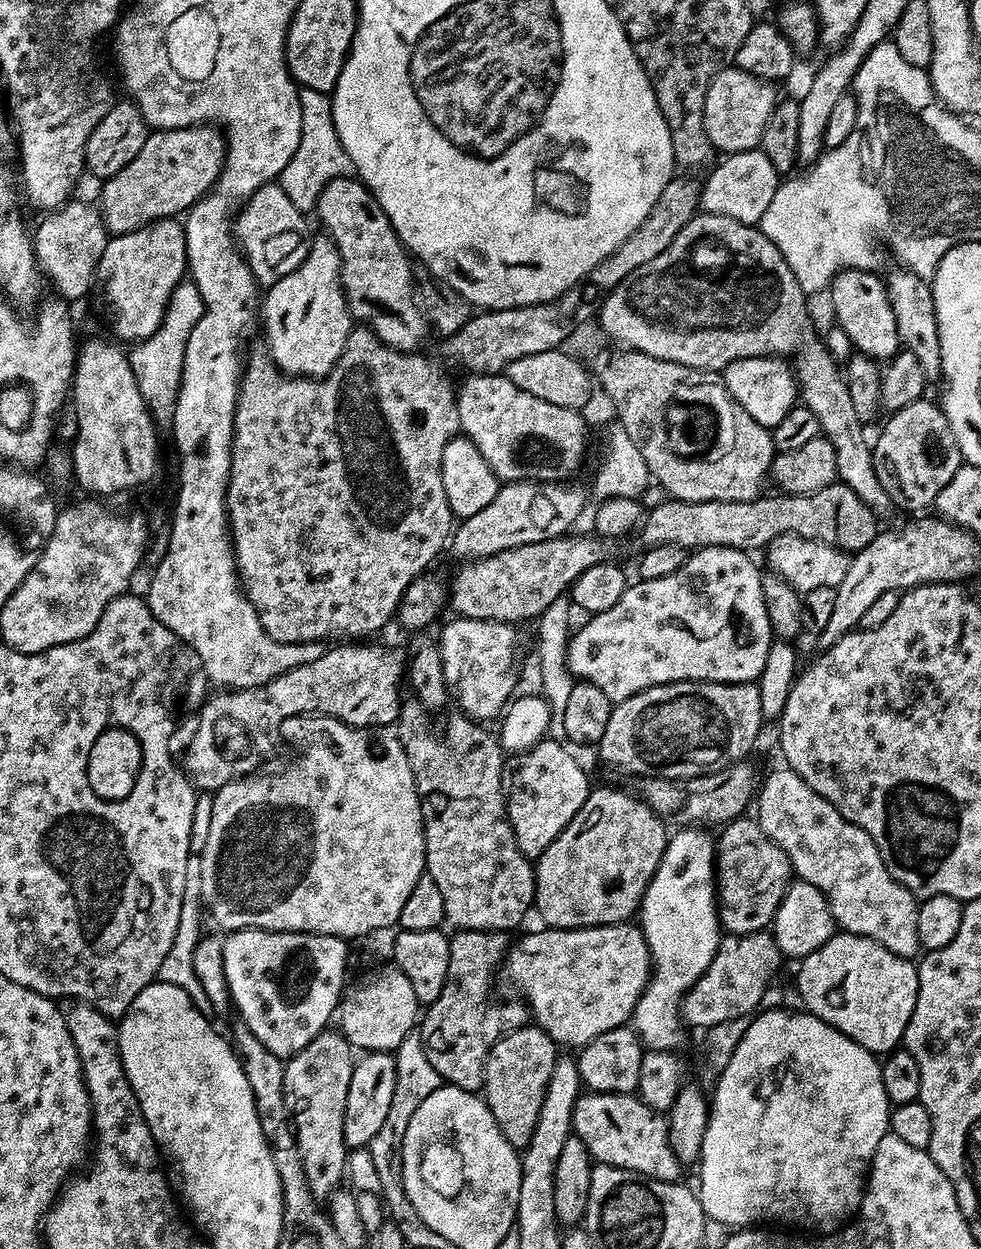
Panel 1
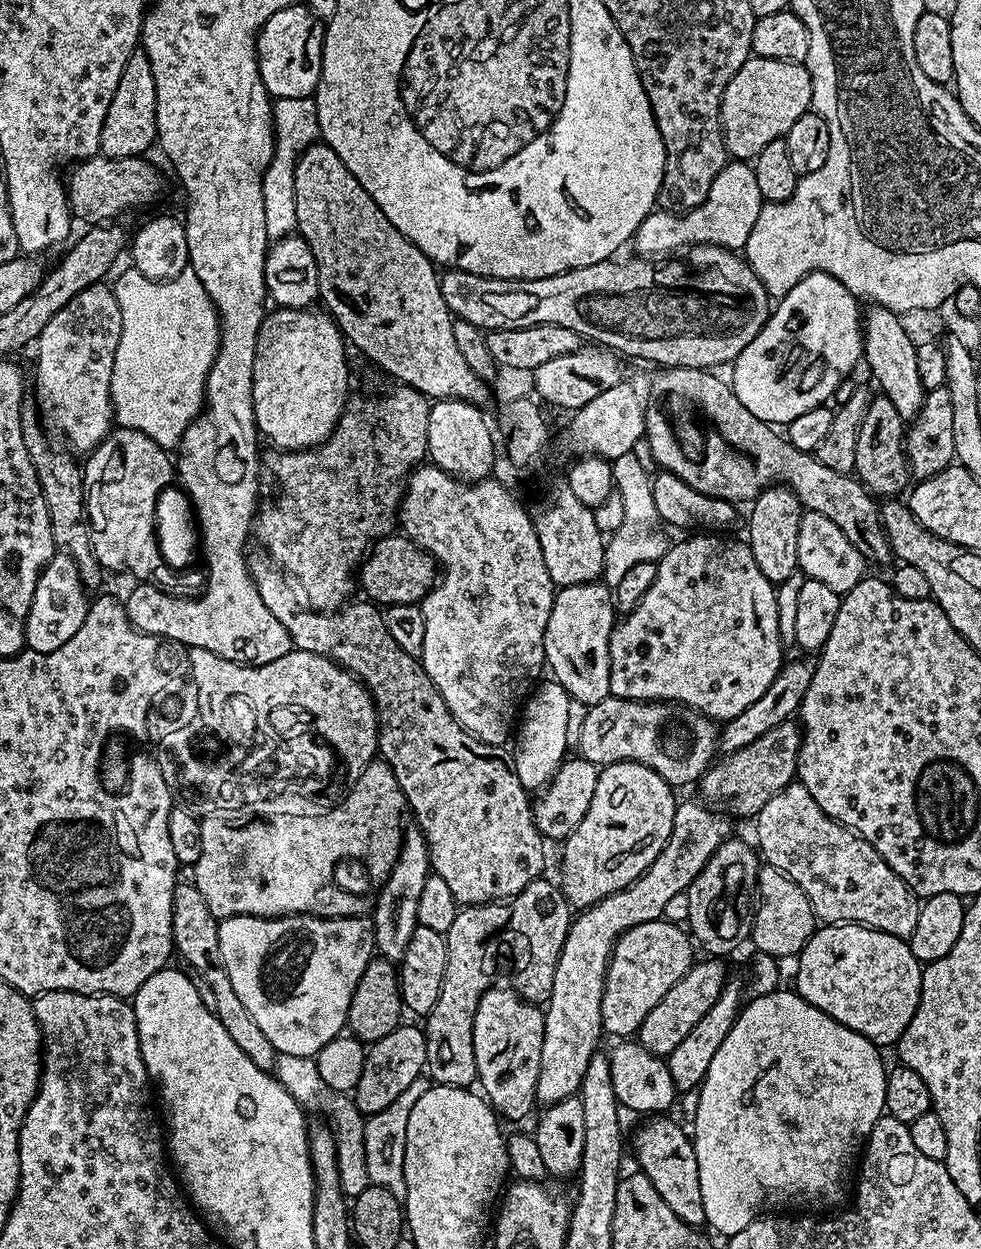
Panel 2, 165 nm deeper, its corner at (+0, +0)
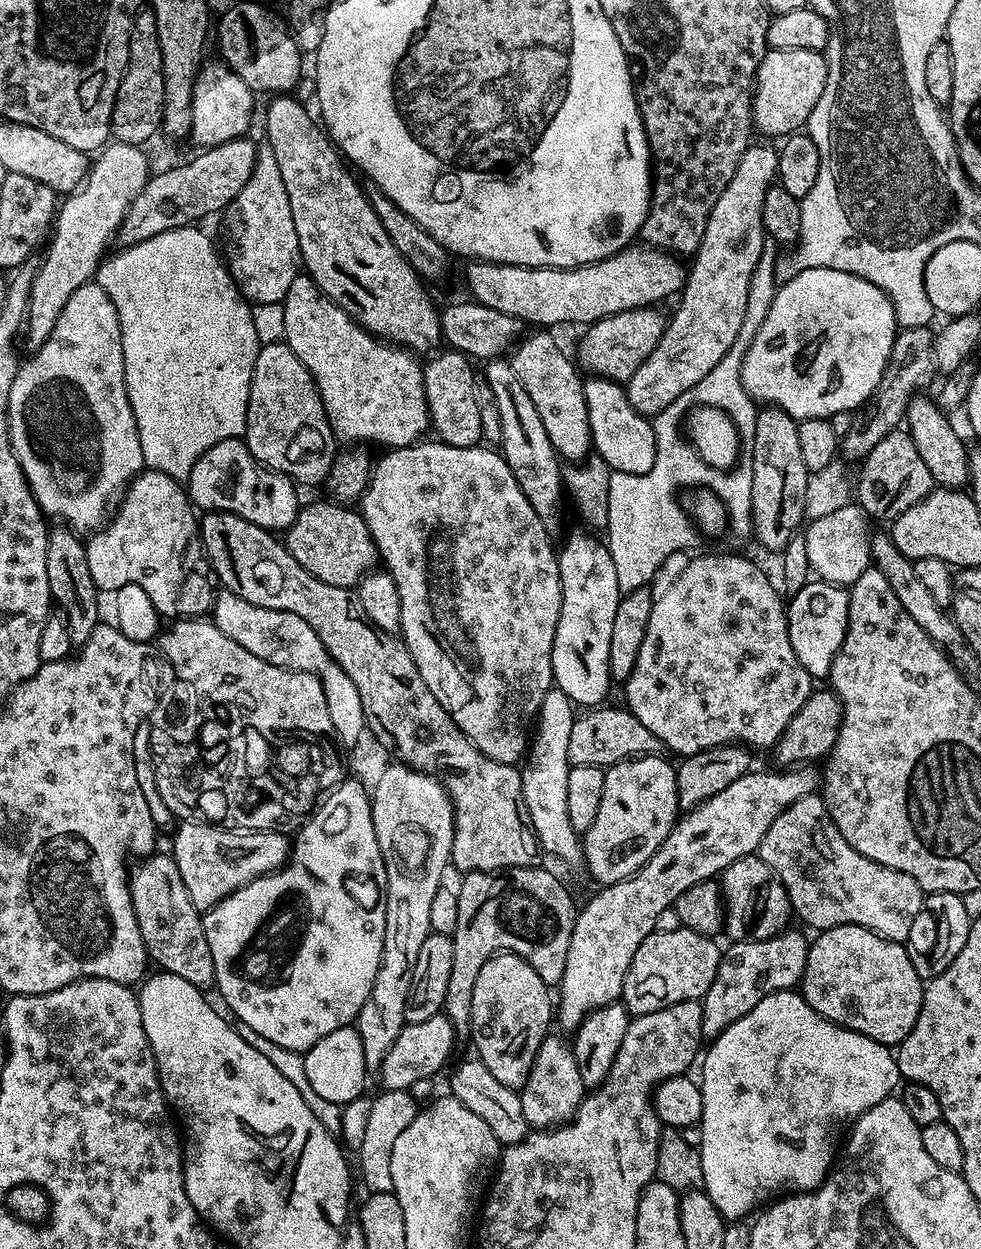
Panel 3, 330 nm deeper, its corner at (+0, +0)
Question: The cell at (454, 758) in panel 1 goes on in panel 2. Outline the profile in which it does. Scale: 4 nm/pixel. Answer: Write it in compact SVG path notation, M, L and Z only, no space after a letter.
M256 550L253 556L251 553L247 562L248 573L258 586L258 594L262 594L262 602L266 602L266 610L270 610L270 614L274 614L274 618L286 626L293 649L335 660L371 694L376 703L379 755L383 763L390 766L394 778L398 778L398 786L411 815L412 812L416 815L415 827L420 829L428 843L431 871L438 878L443 878L446 886L450 886L450 894L454 894L457 905L495 904L511 900L526 890L530 882L541 879L546 840L536 829L530 792L518 780L513 761L507 755L504 757L503 747L483 744L452 717L423 664L417 657L406 654L406 650L394 642L390 630L386 630L383 611L371 602L349 602L334 612L317 612L302 606L297 589L263 551Z

